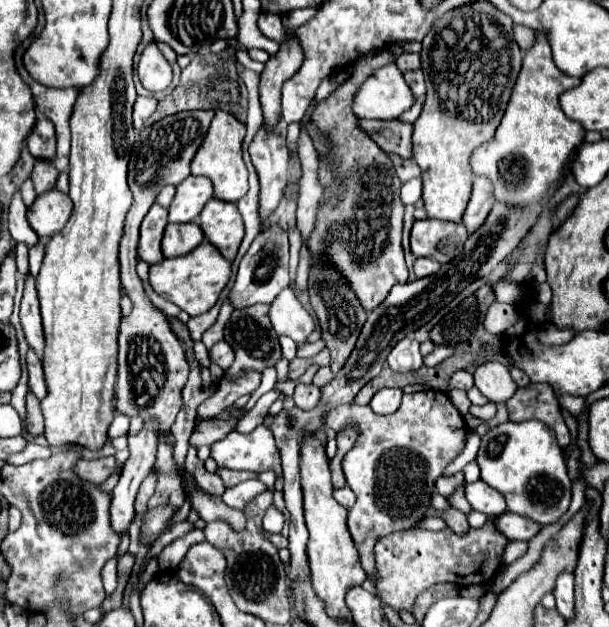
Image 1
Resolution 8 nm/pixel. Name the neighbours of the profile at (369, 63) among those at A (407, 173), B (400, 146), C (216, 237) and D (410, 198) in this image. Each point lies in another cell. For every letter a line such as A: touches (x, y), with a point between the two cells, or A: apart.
A: touches (394, 169)
B: touches (372, 138)
C: apart
D: touches (399, 191)

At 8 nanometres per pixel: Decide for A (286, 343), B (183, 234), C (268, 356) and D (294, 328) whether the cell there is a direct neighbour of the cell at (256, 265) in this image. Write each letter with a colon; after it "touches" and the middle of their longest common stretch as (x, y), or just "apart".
A: apart
B: apart
C: touches (251, 306)
D: touches (278, 294)

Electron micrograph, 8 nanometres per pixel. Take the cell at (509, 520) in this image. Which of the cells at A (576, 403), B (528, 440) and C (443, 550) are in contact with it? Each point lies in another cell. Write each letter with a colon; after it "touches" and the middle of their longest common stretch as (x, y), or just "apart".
A: apart
B: touches (525, 517)
C: touches (499, 530)

